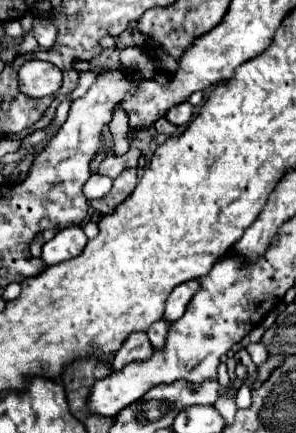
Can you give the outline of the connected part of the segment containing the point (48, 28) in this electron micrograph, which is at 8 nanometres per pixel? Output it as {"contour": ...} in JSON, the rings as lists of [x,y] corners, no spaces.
{"contour":[[[41,18],[41,20],[35,20],[35,24],[33,24],[33,36],[41,48],[49,50],[55,44],[57,28],[47,18]]]}

